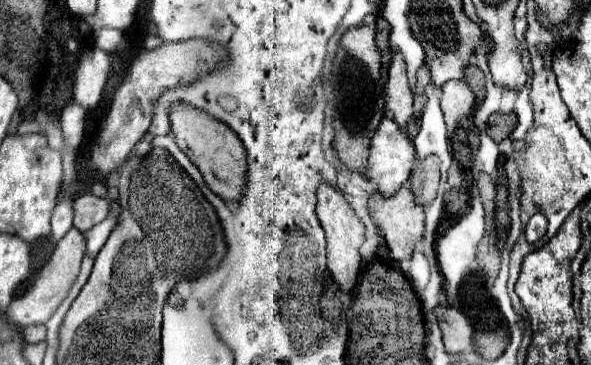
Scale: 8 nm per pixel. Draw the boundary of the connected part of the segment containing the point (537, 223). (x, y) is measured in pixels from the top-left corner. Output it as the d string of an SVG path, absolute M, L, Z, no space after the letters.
M536 213L536 215L532 215L530 217L530 221L528 221L528 225L526 225L526 239L530 241L530 243L534 243L534 241L538 241L544 233L546 233L546 227L548 227L548 221L546 221L546 217L542 215L542 213Z

